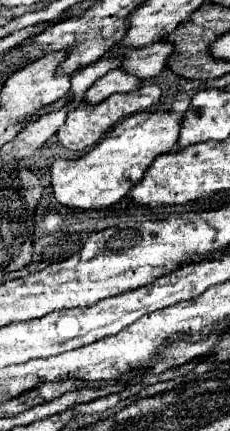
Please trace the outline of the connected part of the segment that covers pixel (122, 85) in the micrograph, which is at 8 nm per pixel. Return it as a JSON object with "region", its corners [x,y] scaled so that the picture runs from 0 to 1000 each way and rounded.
{"region":[[[504,158],[504,162],[461,167],[443,181],[417,186],[417,195],[400,195],[391,209],[374,209],[365,237],[409,246],[504,213],[574,213],[574,209],[609,204],[609,195],[617,195],[609,186],[583,186],[574,176],[548,176],[539,167],[513,167],[513,158]]]}

